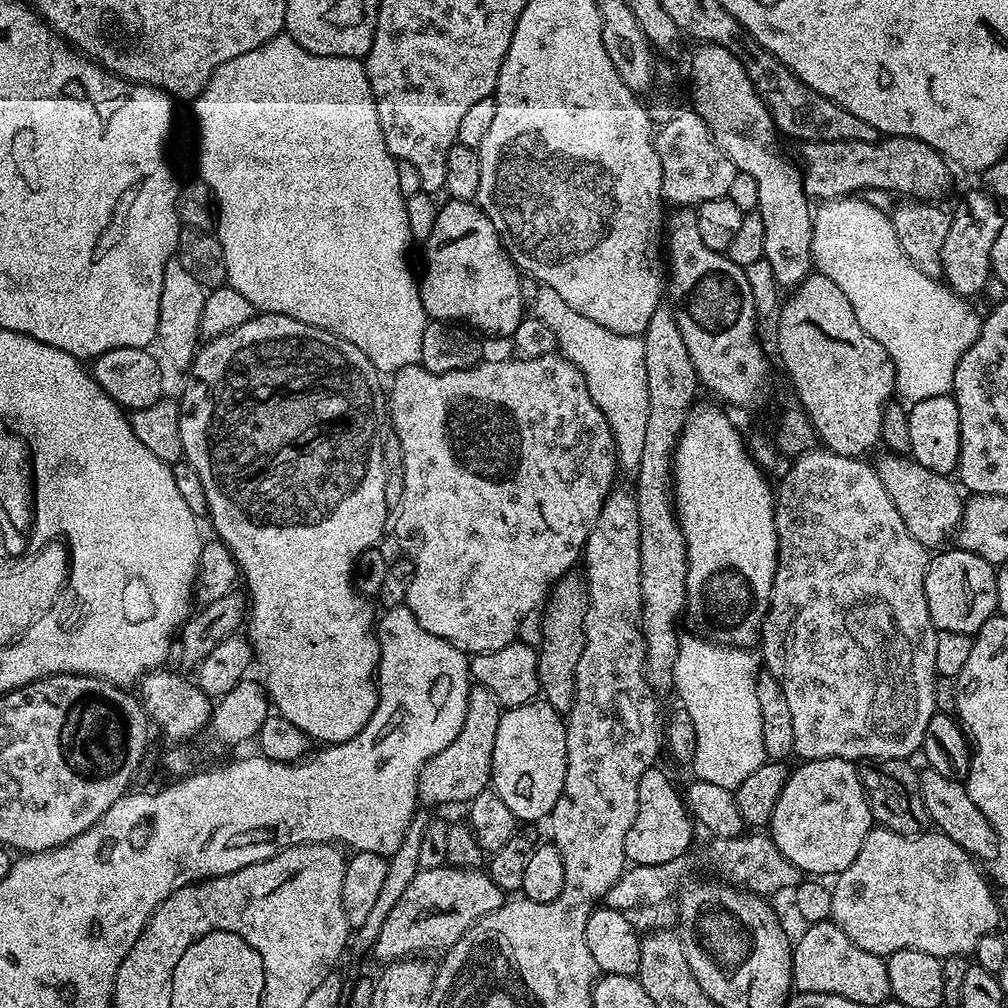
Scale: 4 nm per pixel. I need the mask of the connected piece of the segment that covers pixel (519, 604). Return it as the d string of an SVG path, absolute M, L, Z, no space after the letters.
M553 354L551 356L539 356L538 358L530 358L529 360L521 360L519 358L511 358L512 360L489 360L474 365L470 369L454 370L453 373L433 374L420 364L411 364L406 366L401 372L395 373L396 380L390 384L390 395L387 397L386 403L390 413L390 423L396 431L396 442L398 445L398 456L402 461L402 495L398 500L398 513L404 519L404 524L410 531L416 535L416 565L412 568L412 580L406 584L406 607L414 614L414 618L418 618L418 626L422 626L422 630L426 630L430 634L434 634L438 638L442 638L453 648L465 654L475 654L478 652L489 652L490 650L502 650L502 646L513 643L517 639L516 636L520 632L520 623L541 605L547 601L555 583L561 576L571 573L572 568L581 559L584 551L584 543L588 540L590 530L594 526L594 522L598 522L598 514L602 510L604 500L608 497L608 493L613 491L616 480L616 472L618 473L618 461L616 459L616 443L614 442L614 434L610 430L610 426L606 422L606 418L602 414L602 410L598 410L598 406L594 402L594 398L590 398L590 390L586 386L584 376L575 363L567 355Z

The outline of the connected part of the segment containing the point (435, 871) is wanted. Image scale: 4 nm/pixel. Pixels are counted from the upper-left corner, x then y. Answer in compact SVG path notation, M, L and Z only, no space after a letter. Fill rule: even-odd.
M421 868L414 882L406 886L402 898L394 902L386 922L382 922L374 956L380 962L391 962L428 954L424 952L443 953L453 948L478 918L498 910L505 902L506 892L480 868Z

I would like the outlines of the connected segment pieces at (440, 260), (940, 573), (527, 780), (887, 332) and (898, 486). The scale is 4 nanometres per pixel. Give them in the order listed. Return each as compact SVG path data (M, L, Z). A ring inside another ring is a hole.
M449 199L447 203L439 205L438 222L434 222L434 231L422 244L424 276L422 272L419 285L424 312L433 321L463 322L480 334L485 332L488 336L511 338L526 316L526 305L519 293L522 273L500 243L500 232L494 230L494 222L490 222L488 215L480 209L479 203L454 199Z
M952 546L947 550L937 551L929 559L924 589L932 625L940 632L957 632L972 636L979 633L980 627L991 616L997 615L996 568L986 558L968 552L962 547ZM948 550L949 552L944 552Z
M543 698L507 709L501 715L498 734L494 734L490 784L498 798L502 798L506 806L510 806L517 821L551 817L566 778L567 733L565 717Z
M856 194L823 201L812 218L812 262L819 275L830 278L830 282L846 294L850 306L854 306L858 326L862 326L862 330L886 350L894 362L896 392L904 395L905 401L915 402L951 393L954 370L962 354L974 346L980 333L981 313L976 313L965 297L956 295L939 279L922 274L922 270L906 258L892 225L892 217L883 207L870 205Z
M883 455L874 460L874 467L878 478L882 478L882 486L886 486L886 494L890 494L890 502L894 502L898 514L902 514L906 530L926 549L936 550L947 545L964 519L966 500L960 497L961 489L955 483L952 485L948 476L926 470L926 466L907 455Z

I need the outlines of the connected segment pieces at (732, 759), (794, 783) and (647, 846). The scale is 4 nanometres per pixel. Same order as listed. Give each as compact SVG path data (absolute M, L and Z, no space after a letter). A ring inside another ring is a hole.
M707 638L699 642L701 644L692 648L692 692L685 694L682 704L683 711L688 712L694 722L694 734L698 734L698 746L690 768L696 771L697 780L735 790L766 762L762 746L762 710L758 710L756 689L756 677L762 664L757 653L747 648L732 648L729 644L718 644Z
M826 758L806 760L797 765L796 772L795 768L789 771L788 781L772 811L770 835L778 850L782 850L782 854L786 854L786 858L790 858L790 862L794 862L801 873L812 878L835 878L848 869L854 858L858 858L862 842L866 842L868 833L874 827L868 796L864 793L864 783L860 781L857 765L850 760Z
M660 766L650 767L638 782L638 814L634 814L630 830L626 830L625 857L632 864L674 862L689 851L688 847L692 844L692 824L694 828L694 820L681 789L679 792L672 785L671 778Z

